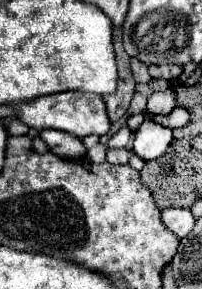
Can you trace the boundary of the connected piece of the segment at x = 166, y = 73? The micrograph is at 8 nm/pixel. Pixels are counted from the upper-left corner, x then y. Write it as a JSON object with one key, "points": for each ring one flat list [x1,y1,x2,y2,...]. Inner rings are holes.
{"points":[[150,65,150,75,154,79,174,81,180,73,182,73,182,67,180,65]]}

